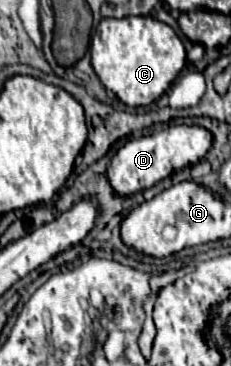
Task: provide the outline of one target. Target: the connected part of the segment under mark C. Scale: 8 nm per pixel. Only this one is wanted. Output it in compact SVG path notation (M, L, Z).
M154 17L102 19L90 43L90 57L100 83L128 107L142 107L160 99L186 63L184 45L174 29Z

